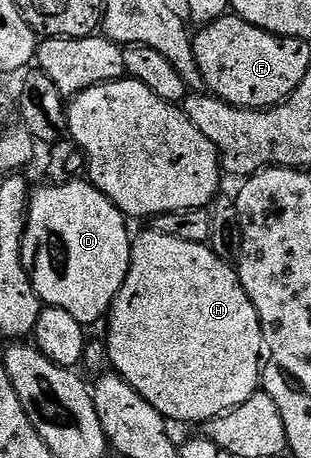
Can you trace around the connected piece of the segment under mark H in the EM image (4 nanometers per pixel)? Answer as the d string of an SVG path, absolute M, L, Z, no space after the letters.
M152 230L141 232L138 236L136 233L132 237L132 242L133 249L131 250L127 278L109 310L107 317L109 337L104 337L103 340L112 371L123 377L143 399L151 402L151 406L155 406L155 410L159 410L159 414L163 414L166 421L169 422L178 420L181 424L201 426L217 416L222 416L224 412L230 412L243 402L247 402L247 398L254 396L263 384L263 341L259 314L255 310L251 298L243 290L241 279L237 277L236 267L228 259L217 256L209 244L183 242L179 238L171 238L167 234L159 234Z

